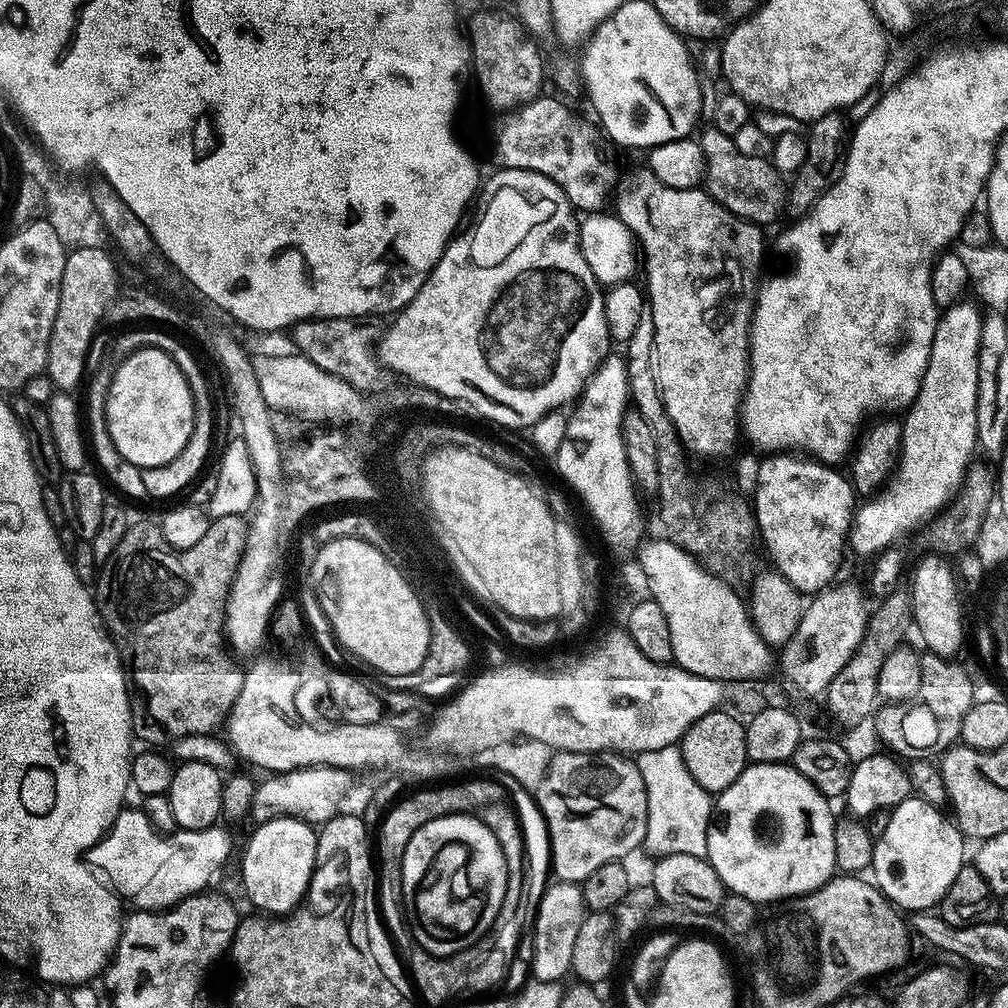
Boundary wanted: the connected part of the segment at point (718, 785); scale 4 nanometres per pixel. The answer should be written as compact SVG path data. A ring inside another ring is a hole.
M724 711L707 712L705 716L698 718L698 722L694 722L690 730L686 730L678 745L686 762L686 770L690 770L694 782L698 782L698 786L702 786L710 794L725 792L750 763L746 754L745 725L739 724L730 713Z

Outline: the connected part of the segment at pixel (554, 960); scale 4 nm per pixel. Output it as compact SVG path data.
M556 880L549 883L539 904L535 905L534 912L536 912L536 925L530 929L531 975L535 979L551 984L563 981L563 976L572 972L574 942L578 939L578 930L582 930L582 922L586 915L583 887L570 880Z

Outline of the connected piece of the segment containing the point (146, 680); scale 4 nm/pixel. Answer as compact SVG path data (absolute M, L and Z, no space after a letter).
M243 515L218 516L209 523L206 535L195 546L178 549L168 545L166 538L162 538L159 527L155 523L133 523L126 530L126 534L122 534L122 542L118 542L118 546L112 554L110 561L112 569L108 572L108 593L105 594L104 600L102 596L102 603L99 605L100 616L104 620L104 625L106 625L108 631L118 641L123 663L130 673L131 683L135 687L137 684L144 691L144 700L148 703L148 712L152 715L153 722L161 724L172 735L172 738L207 736L215 733L217 731L215 728L223 729L228 716L232 713L234 702L238 702L238 694L244 685L245 669L243 667L239 668L232 661L233 653L226 647L225 608L231 594L232 584L235 582L236 571L239 570L240 560L243 558L247 546L248 526L249 521Z

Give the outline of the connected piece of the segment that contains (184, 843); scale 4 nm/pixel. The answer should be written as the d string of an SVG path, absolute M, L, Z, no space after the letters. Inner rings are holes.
M125 807L112 827L104 833L102 839L88 849L86 860L104 871L104 876L125 896L132 900L136 910L167 910L173 904L179 904L188 896L197 895L209 887L208 884L220 872L220 867L228 860L228 832L221 826L203 828L201 832L177 830L167 834L156 831L139 807Z

